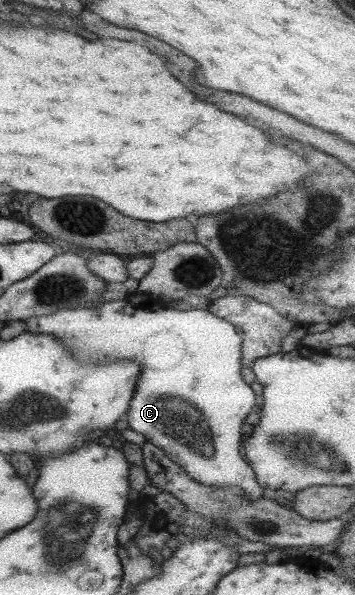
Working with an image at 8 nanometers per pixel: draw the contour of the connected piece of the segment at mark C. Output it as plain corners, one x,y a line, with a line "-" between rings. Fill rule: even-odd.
130,298
112,300
112,302
101,302
100,304
95,305
94,302
90,302
88,306
78,306
78,308
62,308
58,312
52,312
48,316
30,316
26,320
20,320
25,323
28,328
24,332
48,332
48,334
54,334
58,340
62,340
68,348
74,350
74,356
78,356
80,360
86,360
86,362
112,362
112,360
134,360
138,362
140,366
140,376
138,376
138,382
134,384
134,394
130,398
128,403
128,410
126,410
126,416
128,420
128,428
141,434
146,442
156,446
165,456
174,462
176,466
179,466
194,480
194,483
198,485
209,487
210,489
222,489
225,487
233,487
238,491
241,491
242,498
246,502
254,502
263,498
265,495
268,495
266,490
262,486
259,486
259,483
255,479
255,474
250,468
250,465
238,454
238,448
240,442
240,426
244,422
244,418
252,412
252,406
254,404
254,392
250,389
250,386
242,380
240,374
241,366
241,342
242,338
239,334
239,331
232,326
229,322
210,314
207,309
204,310
180,310
173,308
149,310
141,306
140,301
133,302

